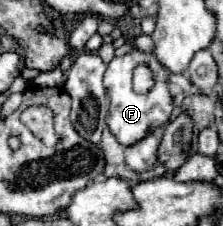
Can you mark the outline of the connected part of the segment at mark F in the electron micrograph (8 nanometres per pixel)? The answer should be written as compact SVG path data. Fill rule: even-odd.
M134 50L126 56L116 56L108 64L108 70L104 74L104 88L106 88L108 98L110 98L108 128L112 126L110 132L116 136L116 140L120 144L132 146L132 144L140 142L150 130L162 128L170 120L174 106L172 106L172 94L168 92L168 76L170 76L170 72L154 58L154 54L146 54L140 50ZM140 62L148 64L156 74L156 86L148 94L136 94L132 90L132 72Z

